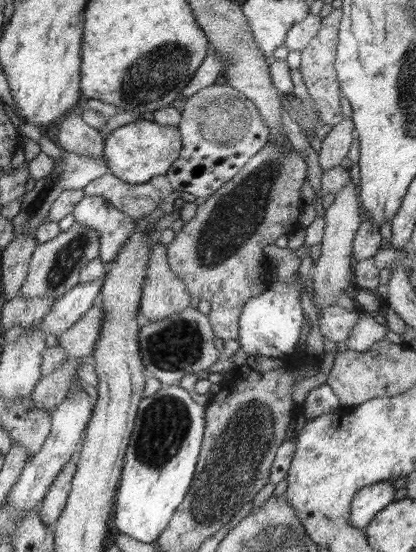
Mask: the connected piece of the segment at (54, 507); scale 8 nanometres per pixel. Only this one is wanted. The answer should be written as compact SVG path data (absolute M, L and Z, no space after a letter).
M76 455L66 463L66 466L63 466L62 473L56 475L56 480L52 482L52 487L48 489L40 507L39 516L42 523L53 526L64 512L66 500L68 500L72 488L72 478L74 478L77 467L75 462Z

